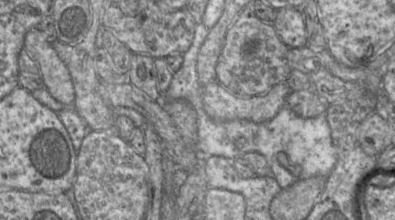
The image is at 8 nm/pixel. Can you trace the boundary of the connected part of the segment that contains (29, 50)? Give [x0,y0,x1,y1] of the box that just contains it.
[23,29,75,107]

